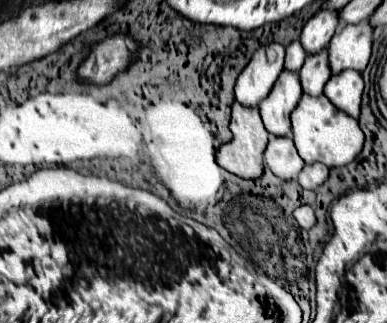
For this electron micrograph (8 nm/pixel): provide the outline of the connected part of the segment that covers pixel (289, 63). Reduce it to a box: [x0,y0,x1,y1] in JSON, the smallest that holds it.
[284,38,306,70]

